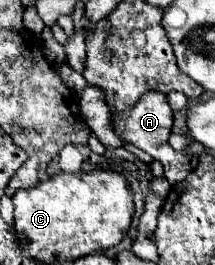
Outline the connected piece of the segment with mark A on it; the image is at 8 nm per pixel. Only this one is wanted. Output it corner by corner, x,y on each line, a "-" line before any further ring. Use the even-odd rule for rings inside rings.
152,90
144,92
142,98
130,110
112,112
112,128
114,128
114,132
116,132
116,136
120,140
134,144
136,148
148,152
154,160
158,160
164,166
164,176
166,176
166,180
170,184
186,180
186,176
192,172
190,160
182,152
176,152
168,144
170,130
172,130
172,108
170,108
170,104
166,100
166,94
152,92

